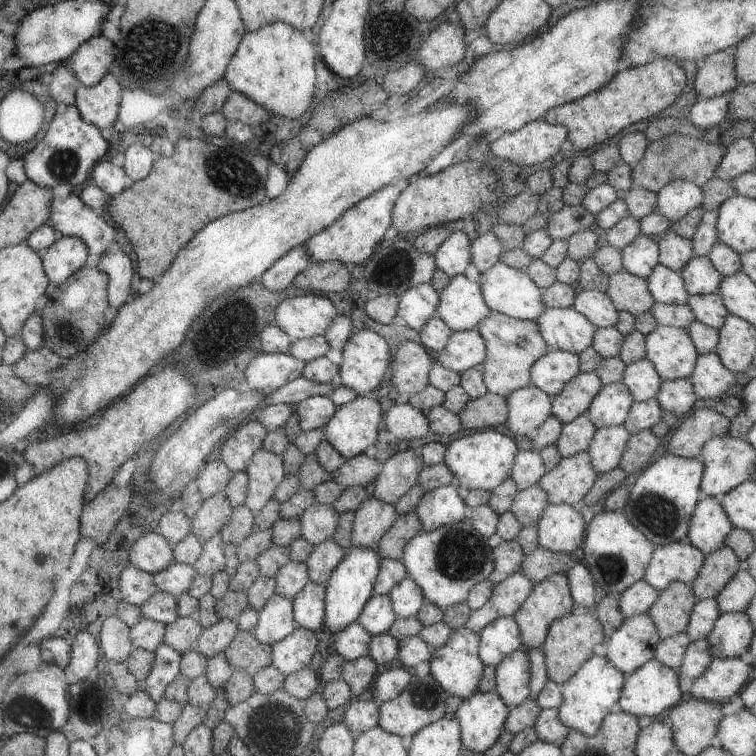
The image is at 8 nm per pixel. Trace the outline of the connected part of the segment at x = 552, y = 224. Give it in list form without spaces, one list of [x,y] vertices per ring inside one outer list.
[[[580,204],[563,205],[557,212],[546,217],[544,231],[554,240],[566,239],[574,232],[587,229],[595,217],[590,215]]]

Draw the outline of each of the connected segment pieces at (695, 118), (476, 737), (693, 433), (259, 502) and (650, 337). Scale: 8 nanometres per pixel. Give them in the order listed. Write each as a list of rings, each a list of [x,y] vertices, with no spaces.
[[[723,93],[716,97],[697,99],[690,108],[688,118],[689,124],[707,130],[724,119],[729,93]]]
[[[475,690],[469,698],[462,699],[461,704],[454,712],[454,719],[460,726],[460,745],[462,748],[483,755],[501,734],[508,709],[508,706],[495,692],[482,693]]]
[[[709,407],[695,409],[671,432],[666,452],[678,457],[697,458],[705,442],[725,435],[729,425],[730,420],[725,415]]]
[[[257,449],[244,468],[246,497],[244,505],[254,514],[272,498],[275,487],[285,476],[282,456]]]
[[[656,324],[644,337],[644,358],[651,362],[661,381],[685,379],[691,374],[698,354],[685,329]]]

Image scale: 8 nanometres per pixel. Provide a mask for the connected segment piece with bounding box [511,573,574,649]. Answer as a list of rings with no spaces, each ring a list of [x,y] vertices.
[[[553,573],[534,584],[528,596],[511,616],[518,626],[521,646],[525,649],[539,648],[544,641],[549,623],[572,611],[574,611],[574,604],[570,597],[568,580],[565,574]]]

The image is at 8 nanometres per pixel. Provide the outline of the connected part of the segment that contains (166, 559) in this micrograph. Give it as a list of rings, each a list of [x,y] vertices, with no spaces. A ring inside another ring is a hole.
[[[154,530],[143,533],[128,548],[128,564],[154,575],[173,563],[172,545]]]

